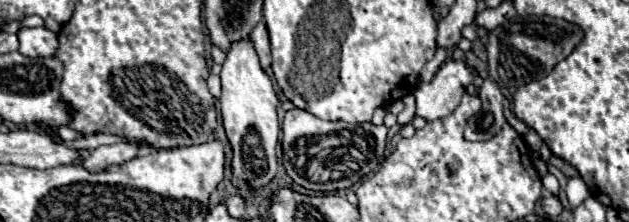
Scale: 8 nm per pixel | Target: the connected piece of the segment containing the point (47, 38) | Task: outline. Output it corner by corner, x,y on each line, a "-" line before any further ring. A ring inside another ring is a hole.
19,28
17,38
19,38
19,52
29,58
53,56
59,46
57,34
47,28

